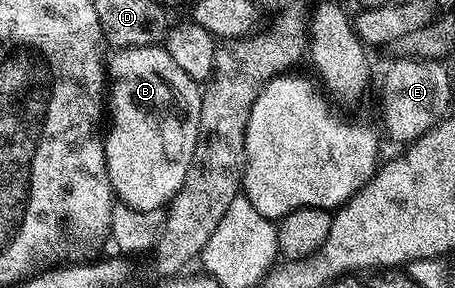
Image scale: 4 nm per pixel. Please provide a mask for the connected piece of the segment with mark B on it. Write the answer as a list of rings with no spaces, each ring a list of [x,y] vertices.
[[[162,45],[142,46],[141,48],[129,48],[128,50],[115,50],[109,58],[109,125],[105,130],[105,164],[109,172],[111,189],[122,205],[134,210],[149,210],[159,212],[170,203],[171,197],[178,192],[185,180],[185,172],[189,172],[189,164],[193,160],[193,148],[199,139],[199,121],[201,120],[201,100],[203,92],[200,83],[194,82],[189,76],[185,76],[184,70],[177,68],[173,56]]]

